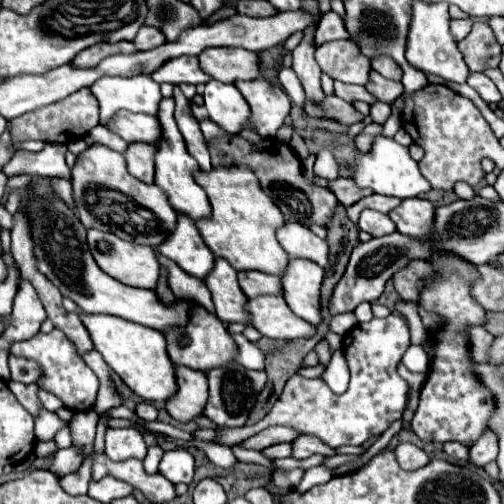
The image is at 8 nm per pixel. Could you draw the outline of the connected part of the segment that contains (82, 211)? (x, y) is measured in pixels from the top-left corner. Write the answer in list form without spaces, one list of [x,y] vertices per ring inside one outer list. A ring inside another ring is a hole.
[[[90,146],[78,156],[72,168],[72,188],[78,204],[78,218],[84,228],[112,232],[122,240],[152,248],[158,248],[176,228],[178,214],[168,206],[166,194],[162,194],[156,184],[148,186],[134,178],[126,168],[124,156],[108,146]]]

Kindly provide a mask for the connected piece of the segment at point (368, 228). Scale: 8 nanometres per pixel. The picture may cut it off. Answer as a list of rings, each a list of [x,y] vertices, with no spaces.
[[[364,210],[360,214],[358,228],[372,234],[372,236],[386,236],[386,234],[396,232],[396,226],[390,220],[390,216],[382,214],[382,212],[376,212],[376,210]]]

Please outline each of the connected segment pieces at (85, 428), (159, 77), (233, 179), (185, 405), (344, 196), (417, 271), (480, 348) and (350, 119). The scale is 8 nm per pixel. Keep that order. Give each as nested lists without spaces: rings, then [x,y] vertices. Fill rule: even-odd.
[[[94,410],[74,414],[74,418],[70,422],[70,430],[72,430],[72,436],[74,436],[74,446],[82,448],[84,456],[88,456],[92,452],[96,424],[98,424],[98,414]]]
[[[178,56],[174,60],[166,60],[150,76],[158,84],[164,84],[164,82],[170,82],[170,84],[182,84],[182,82],[200,84],[200,82],[210,80],[210,76],[200,70],[196,56]]]
[[[212,168],[212,172],[196,172],[196,182],[208,194],[212,204],[212,218],[202,220],[198,230],[204,236],[206,246],[222,256],[236,268],[242,270],[258,270],[274,276],[282,276],[288,268],[288,254],[280,246],[276,238],[276,230],[284,226],[284,216],[278,206],[262,192],[258,178],[248,168]]]
[[[176,368],[178,394],[168,400],[166,410],[174,420],[190,422],[202,416],[208,400],[206,374],[190,372],[190,368]]]
[[[336,178],[328,182],[328,188],[334,192],[334,196],[340,200],[340,204],[344,204],[346,208],[352,206],[354,202],[358,202],[360,198],[368,196],[370,190],[366,188],[358,188],[356,184],[350,184],[350,178]]]
[[[410,260],[404,268],[400,268],[394,274],[394,288],[400,294],[402,300],[418,302],[418,288],[422,286],[422,280],[432,274],[432,268],[424,264],[422,260]]]
[[[470,328],[470,342],[472,342],[472,358],[476,362],[486,362],[488,354],[490,354],[490,346],[496,340],[496,336],[492,336],[488,330],[484,328]]]
[[[334,94],[326,96],[320,104],[306,100],[304,110],[306,110],[306,114],[310,114],[314,118],[334,118],[334,120],[344,122],[348,126],[354,124],[354,122],[364,120],[364,116],[352,104],[348,104],[346,100],[342,100],[342,98],[334,96]]]

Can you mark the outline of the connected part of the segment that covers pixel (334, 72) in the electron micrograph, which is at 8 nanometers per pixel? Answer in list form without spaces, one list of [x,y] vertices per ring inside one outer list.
[[[332,40],[316,48],[316,62],[322,72],[330,74],[334,80],[348,84],[366,84],[370,72],[370,60],[350,44],[350,40]]]

